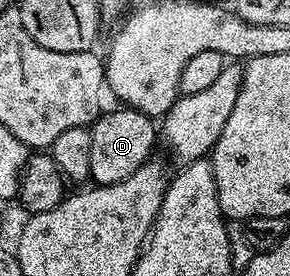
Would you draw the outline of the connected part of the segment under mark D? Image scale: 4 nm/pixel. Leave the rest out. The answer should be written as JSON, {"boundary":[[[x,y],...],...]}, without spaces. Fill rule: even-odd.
{"boundary":[[[121,106],[120,111],[105,110],[100,118],[92,124],[90,130],[90,179],[93,184],[103,185],[117,183],[119,179],[130,177],[141,165],[149,162],[152,146],[158,143],[158,127],[154,124],[153,116],[135,111],[133,107]]]}

